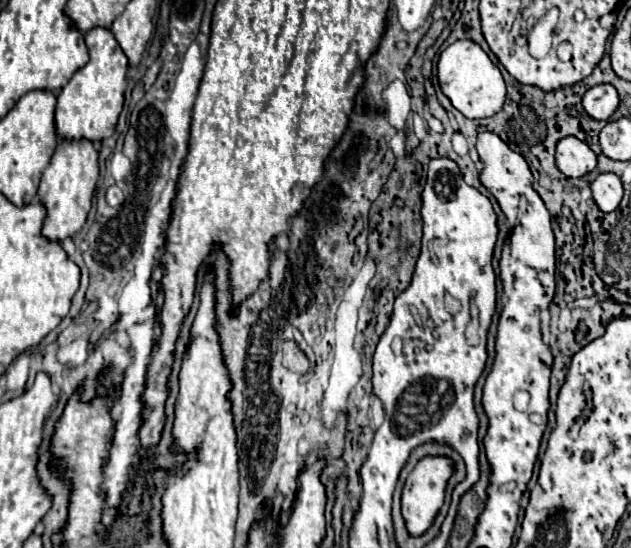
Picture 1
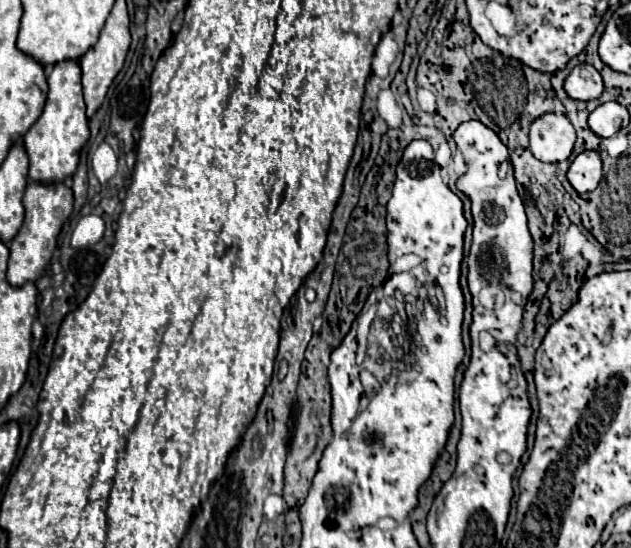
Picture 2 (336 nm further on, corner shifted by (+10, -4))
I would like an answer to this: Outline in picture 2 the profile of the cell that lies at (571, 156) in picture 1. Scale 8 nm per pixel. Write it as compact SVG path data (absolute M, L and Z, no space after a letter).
M542 115L530 127L530 151L542 163L560 163L572 155L576 131L566 115Z

